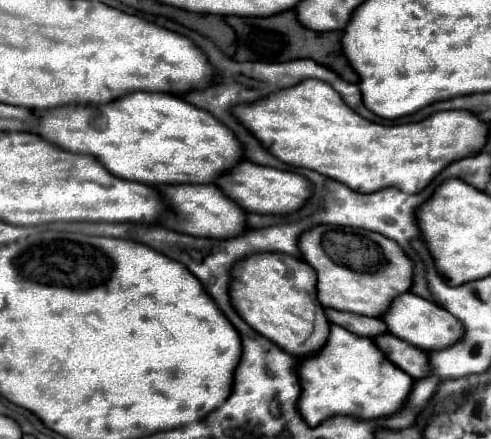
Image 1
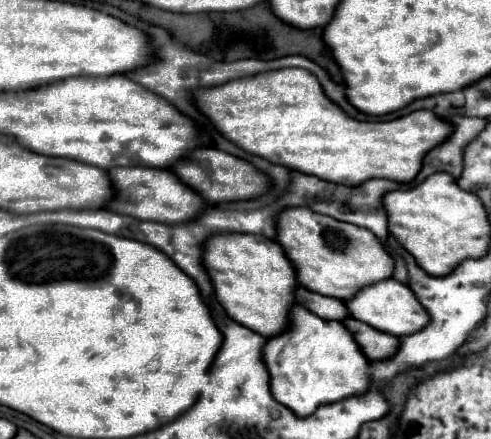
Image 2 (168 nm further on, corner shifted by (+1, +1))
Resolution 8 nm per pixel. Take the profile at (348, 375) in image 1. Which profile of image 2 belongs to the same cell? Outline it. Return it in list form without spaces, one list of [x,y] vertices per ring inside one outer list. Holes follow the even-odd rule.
[[[295,303],[287,333],[269,337],[261,349],[269,373],[269,389],[275,401],[295,411],[299,417],[311,415],[323,403],[335,403],[369,387],[369,361],[341,321],[323,321],[309,309]]]

